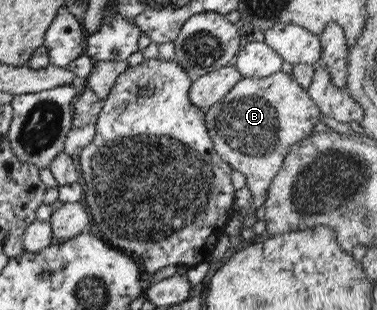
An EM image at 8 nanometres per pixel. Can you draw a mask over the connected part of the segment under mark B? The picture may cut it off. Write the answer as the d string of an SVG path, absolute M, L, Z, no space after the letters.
M281 71L275 72L264 78L244 78L241 79L224 95L218 102L205 109L205 125L214 150L231 166L231 170L239 171L245 178L244 186L251 192L252 198L249 203L240 210L233 210L231 216L225 224L224 233L229 238L239 233L241 218L248 213L254 213L255 209L264 204L267 197L268 186L272 177L278 172L279 166L284 160L284 155L289 148L303 138L313 134L313 126L322 116L319 108L293 78L291 74Z

